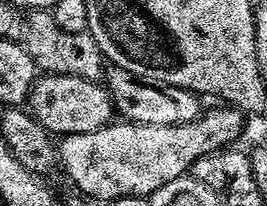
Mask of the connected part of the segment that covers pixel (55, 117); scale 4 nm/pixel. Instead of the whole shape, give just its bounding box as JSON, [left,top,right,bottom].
[32,74,115,137]

